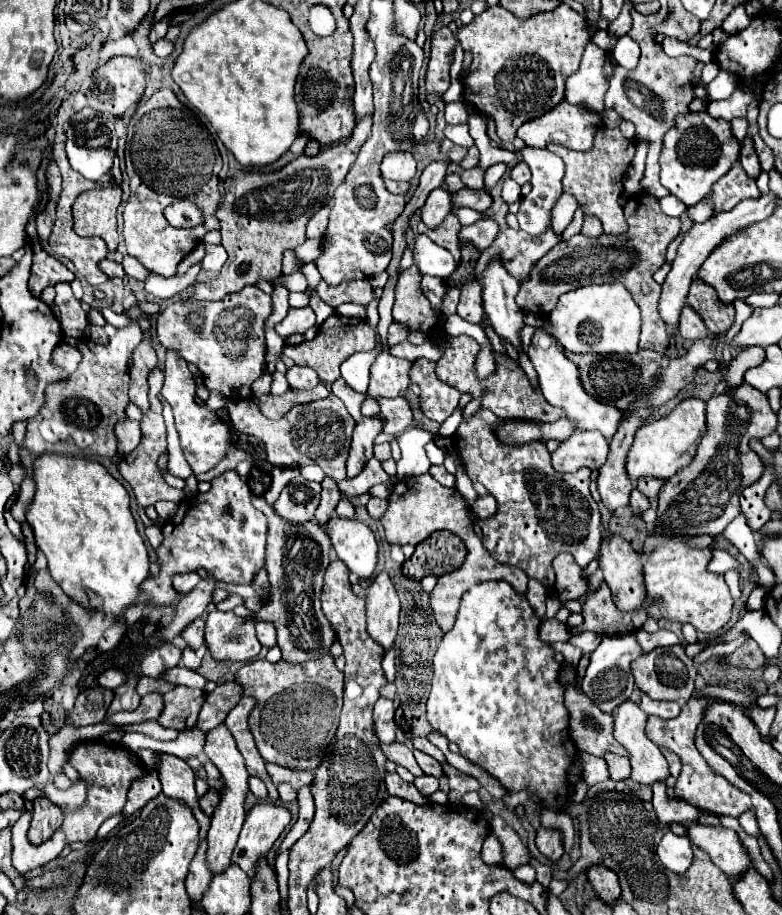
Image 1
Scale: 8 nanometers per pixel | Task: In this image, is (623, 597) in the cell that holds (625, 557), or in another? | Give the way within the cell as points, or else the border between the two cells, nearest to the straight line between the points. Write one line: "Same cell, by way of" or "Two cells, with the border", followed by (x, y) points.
Same cell, by way of (622, 577)

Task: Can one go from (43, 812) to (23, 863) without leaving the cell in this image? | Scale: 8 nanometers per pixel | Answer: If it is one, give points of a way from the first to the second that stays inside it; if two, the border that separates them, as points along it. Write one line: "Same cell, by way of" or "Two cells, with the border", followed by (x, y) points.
Two cells, with the border (31, 811), (32, 821), (28, 830), (28, 838), (34, 844), (45, 842), (49, 835), (52, 835), (58, 828), (62, 827)

